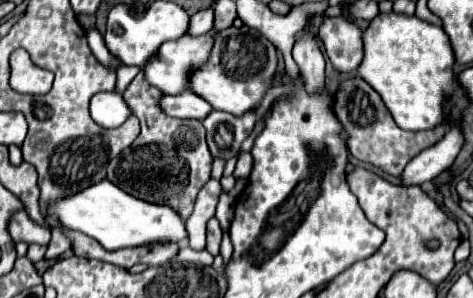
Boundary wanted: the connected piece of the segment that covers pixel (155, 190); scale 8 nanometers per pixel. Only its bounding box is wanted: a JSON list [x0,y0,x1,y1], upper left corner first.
[109,71,213,219]

